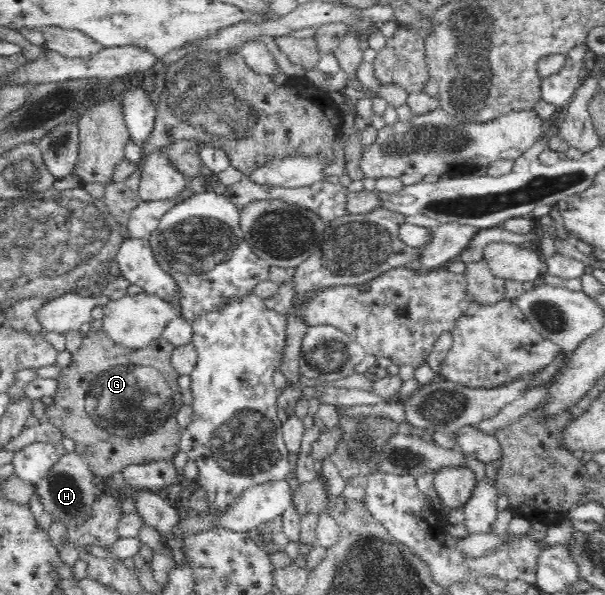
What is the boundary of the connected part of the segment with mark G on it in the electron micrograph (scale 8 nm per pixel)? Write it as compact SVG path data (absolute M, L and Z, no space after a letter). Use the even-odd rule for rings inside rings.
M95 329L87 335L83 334L82 339L79 350L72 355L71 363L56 379L57 395L53 403L46 406L47 420L75 442L76 452L84 457L95 475L121 475L123 468L155 460L171 462L180 453L181 428L176 414L183 405L179 375L171 367L171 354L175 348L160 337L145 348L127 350L111 340L103 330Z

